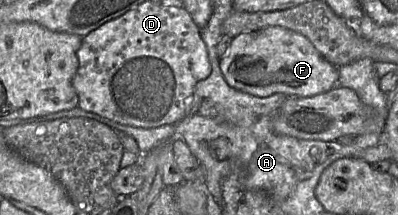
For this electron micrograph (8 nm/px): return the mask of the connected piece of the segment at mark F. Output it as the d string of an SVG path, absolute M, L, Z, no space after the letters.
M280 26L232 38L227 53L220 58L220 68L230 87L258 97L274 93L312 97L339 86L338 67L327 61L304 35Z

